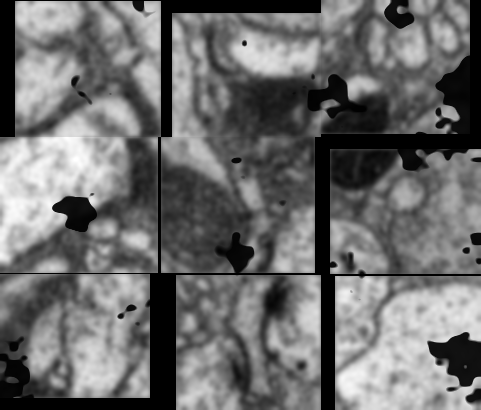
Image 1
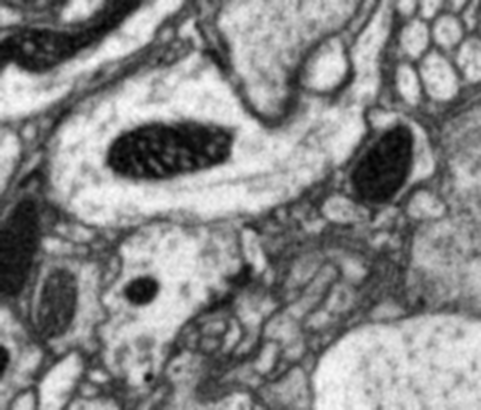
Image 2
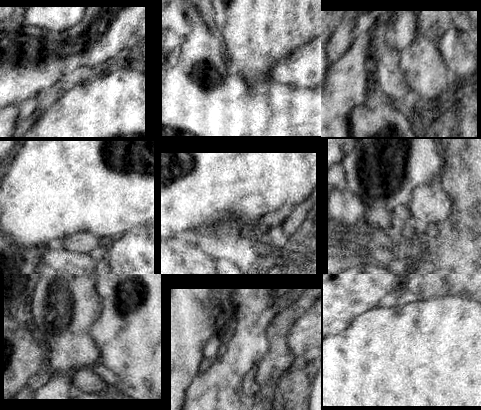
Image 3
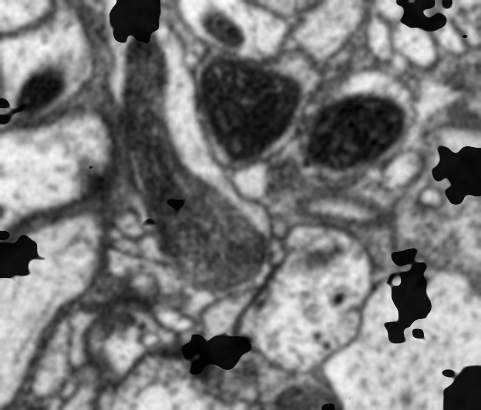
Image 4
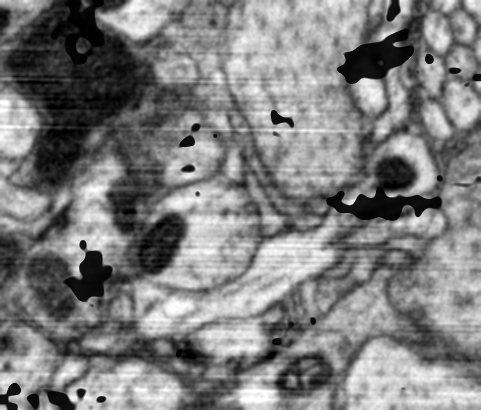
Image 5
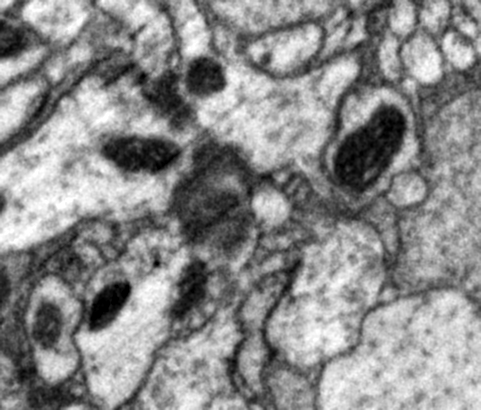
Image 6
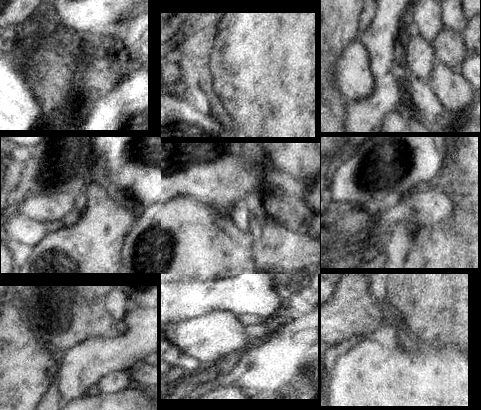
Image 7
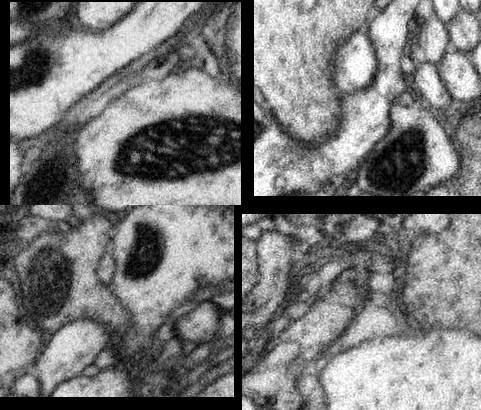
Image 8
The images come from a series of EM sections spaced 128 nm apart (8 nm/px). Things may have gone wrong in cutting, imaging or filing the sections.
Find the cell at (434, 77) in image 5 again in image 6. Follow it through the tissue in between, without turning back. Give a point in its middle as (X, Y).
(402, 11)

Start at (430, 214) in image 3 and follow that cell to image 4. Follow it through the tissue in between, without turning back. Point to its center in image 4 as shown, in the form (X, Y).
(403, 167)

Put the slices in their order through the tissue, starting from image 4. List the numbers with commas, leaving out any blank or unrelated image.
4, 1, 6, 3, 2, 8, 7, 5

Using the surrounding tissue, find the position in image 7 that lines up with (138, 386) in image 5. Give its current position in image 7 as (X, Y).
(131, 400)

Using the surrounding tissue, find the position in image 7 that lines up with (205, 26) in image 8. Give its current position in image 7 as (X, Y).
(191, 36)

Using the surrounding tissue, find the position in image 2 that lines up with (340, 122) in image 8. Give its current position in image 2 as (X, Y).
(327, 131)

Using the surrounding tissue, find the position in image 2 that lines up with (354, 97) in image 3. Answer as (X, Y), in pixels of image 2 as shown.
(361, 88)

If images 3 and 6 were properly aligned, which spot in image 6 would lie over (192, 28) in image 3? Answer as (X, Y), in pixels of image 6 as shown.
(190, 26)

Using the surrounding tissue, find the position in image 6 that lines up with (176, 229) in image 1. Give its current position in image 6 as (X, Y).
(191, 228)

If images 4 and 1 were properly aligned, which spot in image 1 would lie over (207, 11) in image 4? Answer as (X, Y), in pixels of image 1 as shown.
(226, 32)

